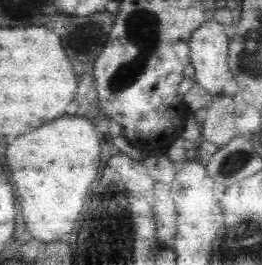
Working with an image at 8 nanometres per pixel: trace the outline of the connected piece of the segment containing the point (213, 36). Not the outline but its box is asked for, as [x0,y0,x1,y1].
[189,19,234,96]

